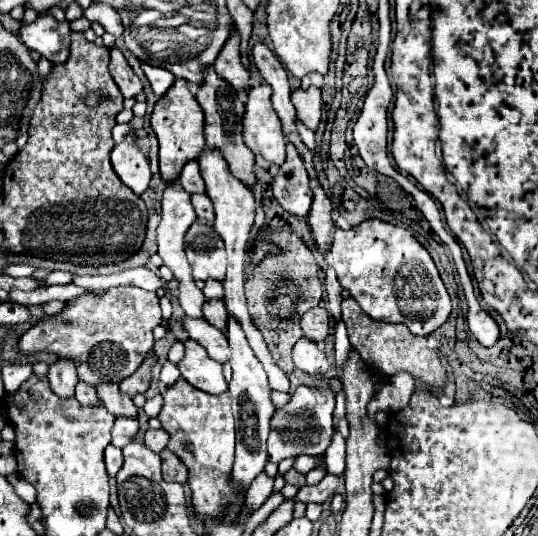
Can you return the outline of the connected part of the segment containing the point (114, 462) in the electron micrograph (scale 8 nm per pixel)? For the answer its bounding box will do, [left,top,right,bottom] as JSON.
[105,444,123,476]

